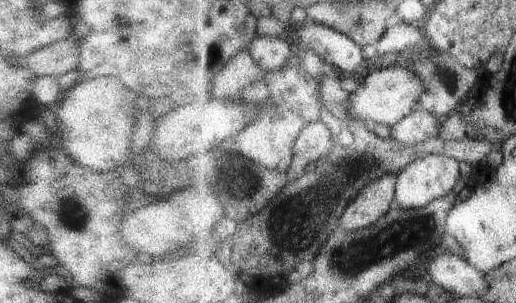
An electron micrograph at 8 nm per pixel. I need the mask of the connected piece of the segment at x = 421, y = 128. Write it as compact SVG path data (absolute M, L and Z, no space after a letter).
M418 107L412 114L391 125L391 137L408 145L438 138L442 133L442 120L433 113Z

